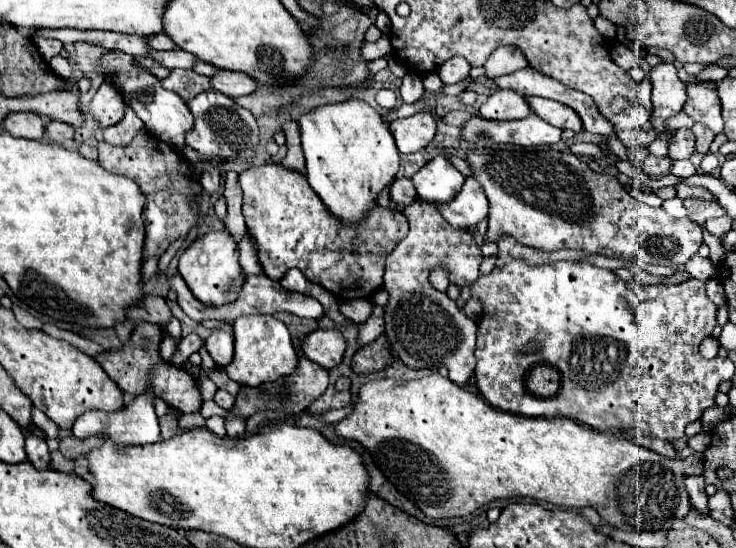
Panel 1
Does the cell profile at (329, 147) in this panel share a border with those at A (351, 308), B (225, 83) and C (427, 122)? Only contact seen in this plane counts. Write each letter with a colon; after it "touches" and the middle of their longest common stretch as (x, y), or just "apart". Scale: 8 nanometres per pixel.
A: apart
B: apart
C: touches (393, 138)

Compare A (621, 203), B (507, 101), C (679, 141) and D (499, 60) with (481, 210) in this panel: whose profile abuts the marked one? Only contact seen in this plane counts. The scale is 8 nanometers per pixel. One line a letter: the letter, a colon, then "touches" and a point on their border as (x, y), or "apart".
A: touches (484, 194)
B: apart
C: apart
D: apart

